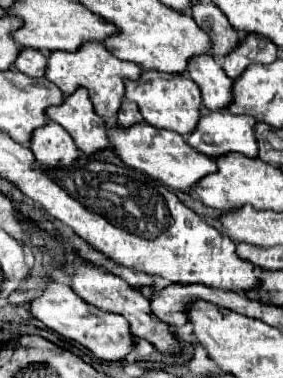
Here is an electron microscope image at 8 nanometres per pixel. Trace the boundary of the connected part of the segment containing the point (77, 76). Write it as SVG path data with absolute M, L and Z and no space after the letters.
M100 42L82 44L78 52L48 52L48 64L46 64L46 78L54 82L64 94L72 94L78 86L84 86L90 92L90 100L94 104L94 110L102 118L114 118L120 102L124 98L124 80L132 78L136 80L140 76L142 68L138 64L122 62L116 56L112 56Z

